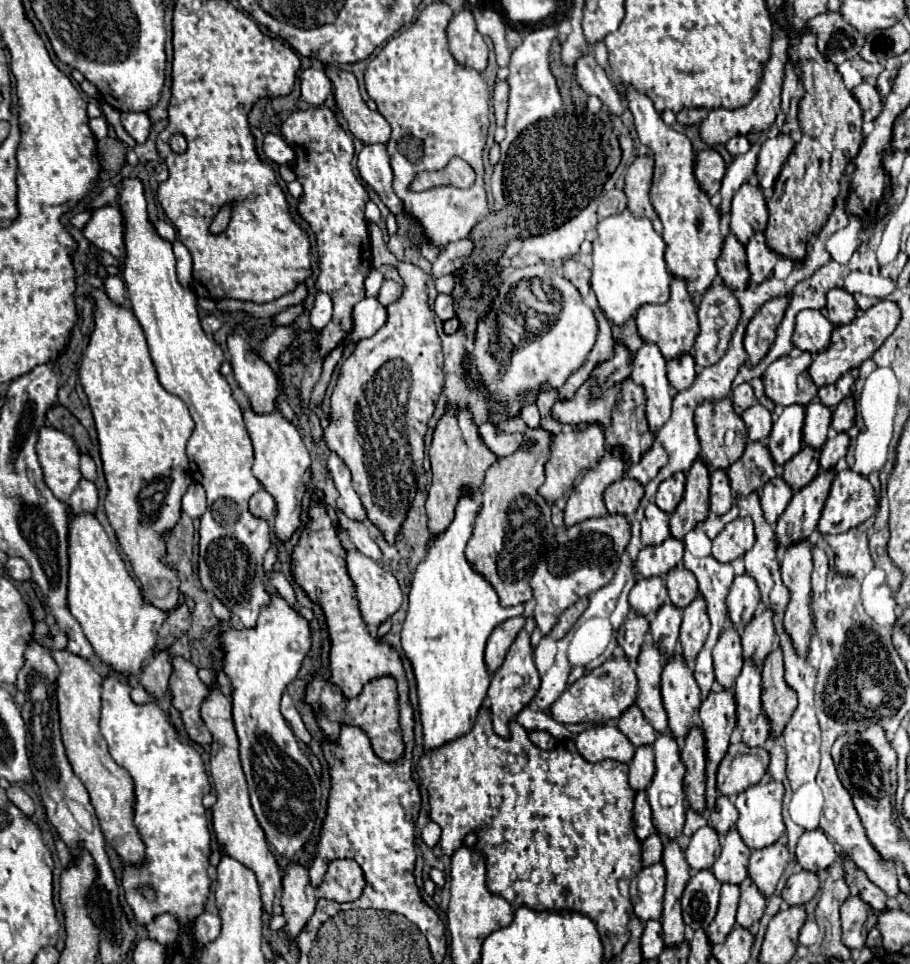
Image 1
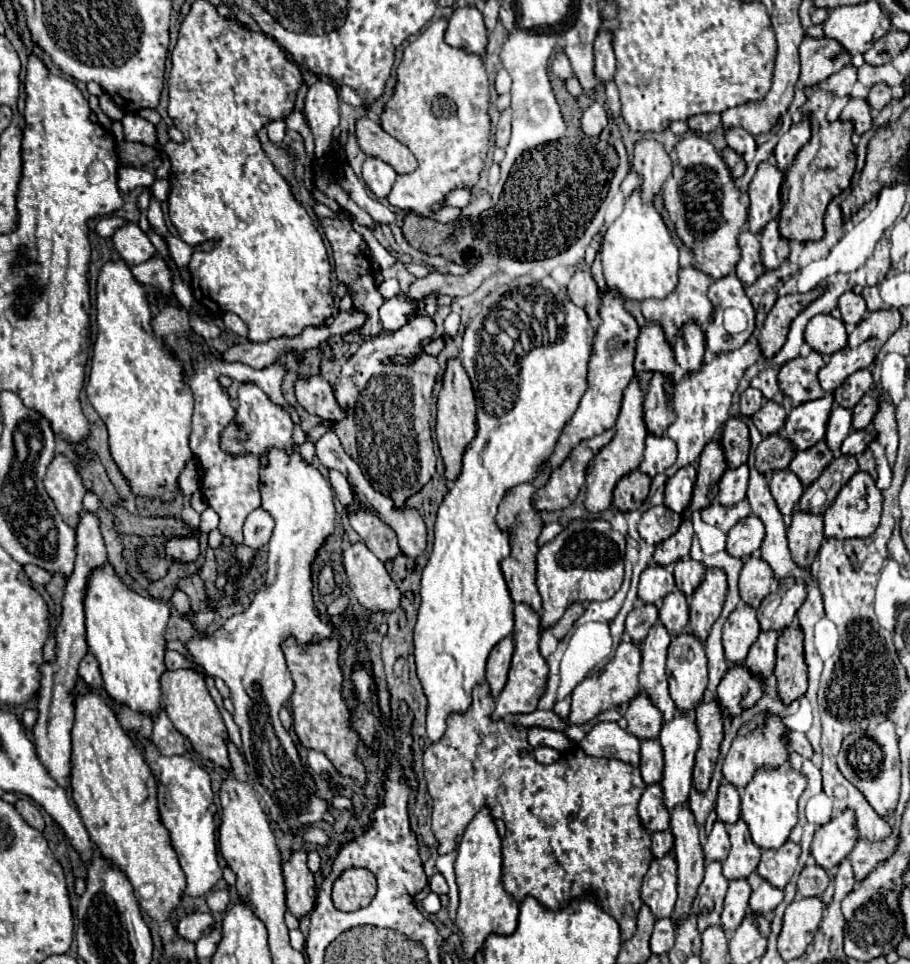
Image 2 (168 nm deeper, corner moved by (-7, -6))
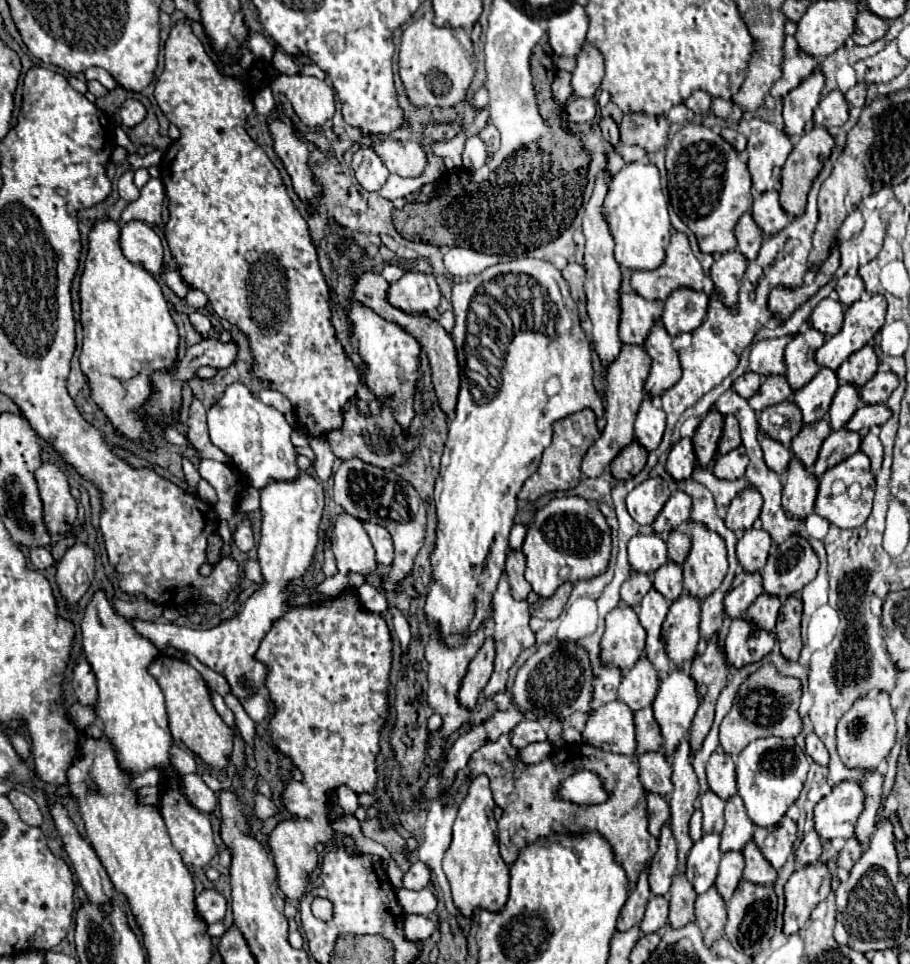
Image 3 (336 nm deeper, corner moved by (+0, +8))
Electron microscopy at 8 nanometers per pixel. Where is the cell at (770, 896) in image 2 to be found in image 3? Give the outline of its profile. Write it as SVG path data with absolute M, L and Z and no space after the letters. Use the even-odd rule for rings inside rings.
M750 840L746 844L746 848L742 850L744 860L746 860L746 868L744 868L744 880L766 886L772 884L776 880L776 870L772 868L772 864L762 856L762 852L758 850L758 846Z

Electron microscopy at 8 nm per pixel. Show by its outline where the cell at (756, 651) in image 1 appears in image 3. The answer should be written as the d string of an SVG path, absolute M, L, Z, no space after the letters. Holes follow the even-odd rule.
M792 536L780 546L772 546L768 564L760 570L764 594L778 596L780 600L798 594L816 578L818 566L818 558L808 540L800 536Z

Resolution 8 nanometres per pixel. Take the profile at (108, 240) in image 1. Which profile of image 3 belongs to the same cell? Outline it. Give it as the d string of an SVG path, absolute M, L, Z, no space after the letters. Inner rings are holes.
M126 222L120 228L120 246L124 256L148 270L150 274L160 274L162 270L162 242L152 226L144 222Z

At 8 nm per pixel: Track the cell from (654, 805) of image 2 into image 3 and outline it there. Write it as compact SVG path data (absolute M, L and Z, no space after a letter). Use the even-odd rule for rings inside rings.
M648 752L638 756L638 760L640 760L640 782L644 786L644 792L658 794L664 798L672 794L672 782L670 782L672 768L666 756L660 752Z

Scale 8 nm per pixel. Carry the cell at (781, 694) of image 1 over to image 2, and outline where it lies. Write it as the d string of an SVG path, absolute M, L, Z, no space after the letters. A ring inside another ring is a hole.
M789 626L779 632L777 648L777 692L783 702L791 702L807 690L807 664L803 654L803 630Z

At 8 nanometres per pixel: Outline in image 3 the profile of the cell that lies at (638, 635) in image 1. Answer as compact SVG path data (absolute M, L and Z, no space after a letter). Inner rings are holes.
M632 574L624 584L622 584L622 602L626 606L636 608L640 604L640 598L644 598L644 594L648 594L648 590L652 588L652 580L644 574Z

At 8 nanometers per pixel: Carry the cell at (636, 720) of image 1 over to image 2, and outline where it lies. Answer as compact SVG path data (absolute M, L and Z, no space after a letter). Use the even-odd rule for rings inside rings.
M643 690L627 704L625 720L629 724L627 730L635 734L639 740L657 738L663 726L663 714Z

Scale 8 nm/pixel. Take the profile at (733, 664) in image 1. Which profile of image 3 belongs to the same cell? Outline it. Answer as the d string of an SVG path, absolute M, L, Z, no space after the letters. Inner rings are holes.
M738 572L726 598L724 598L724 614L732 620L742 618L748 606L762 594L762 578L760 574L748 574L748 572Z

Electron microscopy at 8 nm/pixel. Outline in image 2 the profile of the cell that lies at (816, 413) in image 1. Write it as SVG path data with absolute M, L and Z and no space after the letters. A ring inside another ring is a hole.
M835 406L833 408L831 418L829 418L829 424L827 424L827 434L825 434L827 446L831 450L839 450L841 448L843 440L851 432L851 422L853 422L853 412L851 410L841 408L841 406Z

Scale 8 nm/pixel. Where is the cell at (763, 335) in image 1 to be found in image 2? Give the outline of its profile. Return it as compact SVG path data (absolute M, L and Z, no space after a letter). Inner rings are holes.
M817 286L815 290L807 294L797 292L797 294L787 294L787 296L777 298L775 306L767 314L765 324L759 332L759 346L765 358L773 358L781 350L795 316L801 310L805 310L813 300L817 300L821 294L823 294L823 288Z

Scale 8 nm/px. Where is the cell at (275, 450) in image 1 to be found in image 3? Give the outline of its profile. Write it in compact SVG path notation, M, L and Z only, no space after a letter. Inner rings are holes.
M298 474L292 480L272 480L260 490L260 510L262 510L262 532L258 544L258 562L264 582L242 604L238 614L206 630L178 624L130 620L132 626L144 638L148 638L158 650L162 650L164 646L174 646L182 652L194 654L202 664L222 674L230 684L230 692L240 702L246 700L250 694L258 694L260 686L264 686L268 676L268 666L256 658L256 650L262 638L272 628L272 624L294 608L290 600L296 594L290 592L288 586L292 580L304 576L314 560L318 530L324 512L324 488L310 474Z

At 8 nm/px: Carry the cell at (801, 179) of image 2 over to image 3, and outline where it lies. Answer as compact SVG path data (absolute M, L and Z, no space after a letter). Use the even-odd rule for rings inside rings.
M818 126L818 128L812 128L810 132L806 132L798 144L792 148L786 164L782 166L782 172L780 172L780 206L786 214L798 218L800 214L804 214L804 206L806 206L806 198L808 198L808 190L812 188L812 182L816 180L816 174L820 174L820 170L824 168L824 162L830 158L832 150L834 150L836 142L834 142L834 136Z

